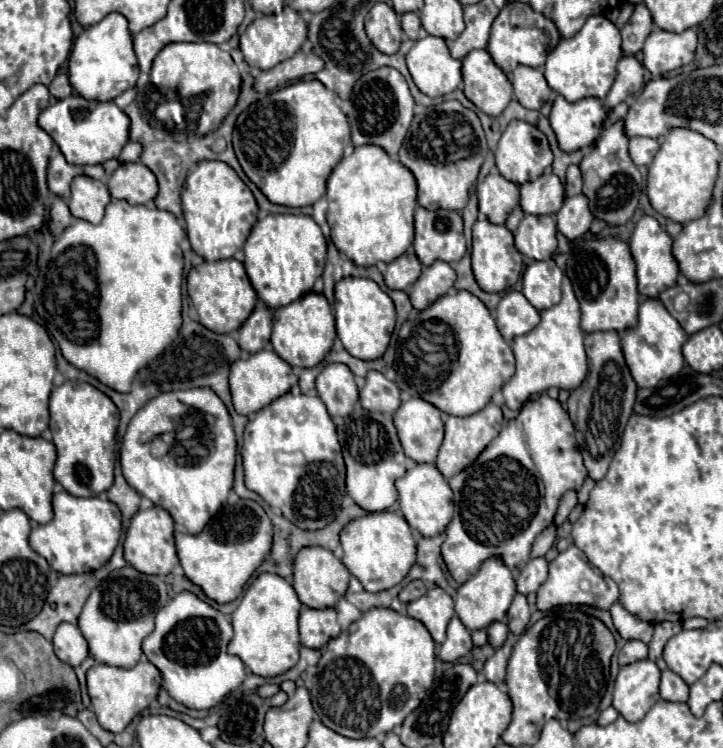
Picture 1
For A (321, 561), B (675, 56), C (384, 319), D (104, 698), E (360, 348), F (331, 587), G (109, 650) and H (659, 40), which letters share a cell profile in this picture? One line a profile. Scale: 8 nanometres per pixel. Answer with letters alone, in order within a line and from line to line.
A F
B H
C E
D
G

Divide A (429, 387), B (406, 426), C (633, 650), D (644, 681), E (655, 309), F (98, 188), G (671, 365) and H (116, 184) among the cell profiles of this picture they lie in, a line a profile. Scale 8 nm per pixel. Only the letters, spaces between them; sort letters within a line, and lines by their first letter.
A
B
C
D
E G
F
H

